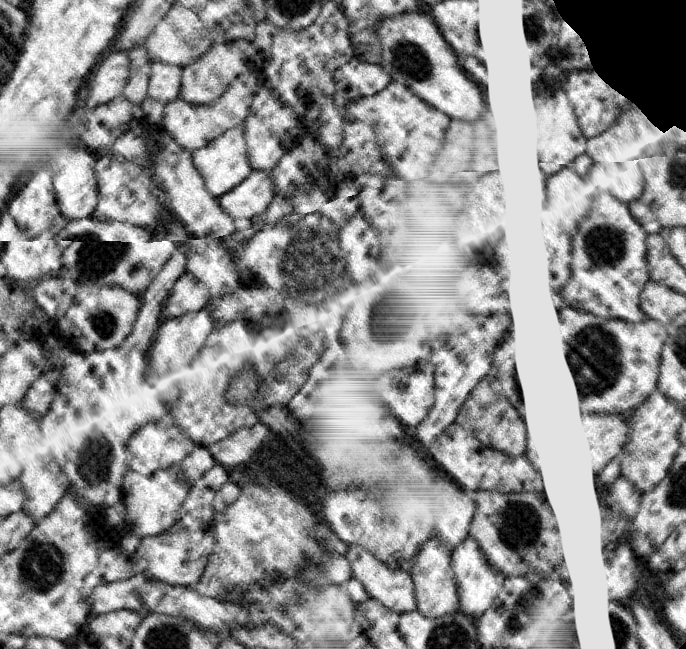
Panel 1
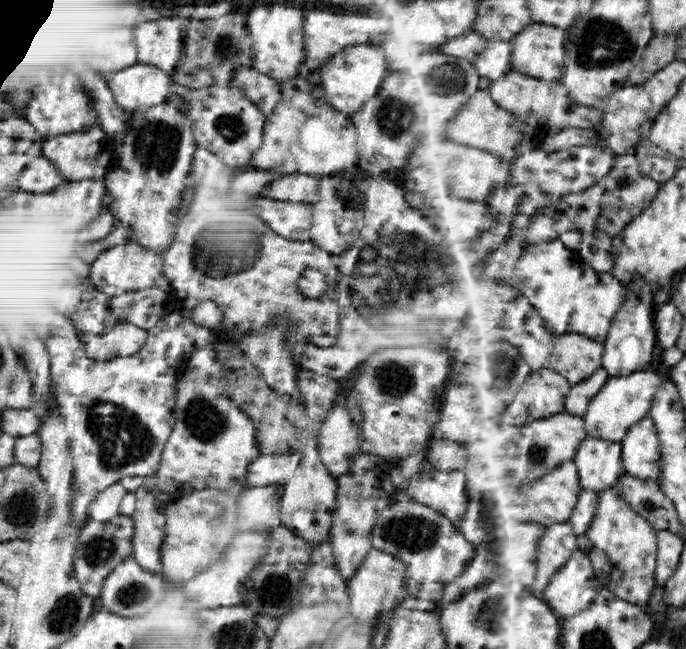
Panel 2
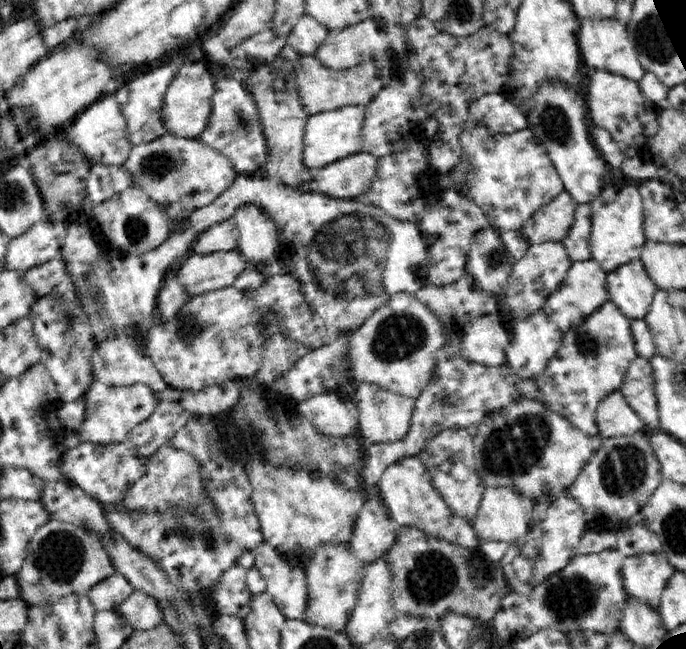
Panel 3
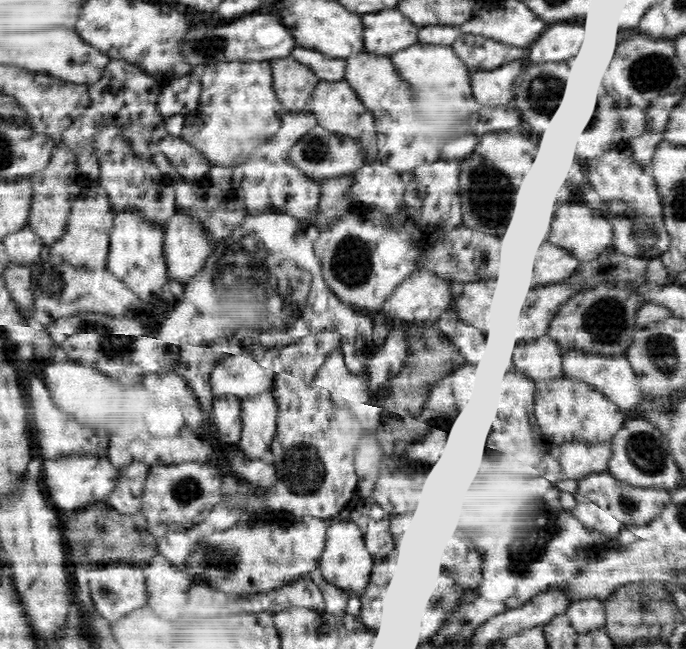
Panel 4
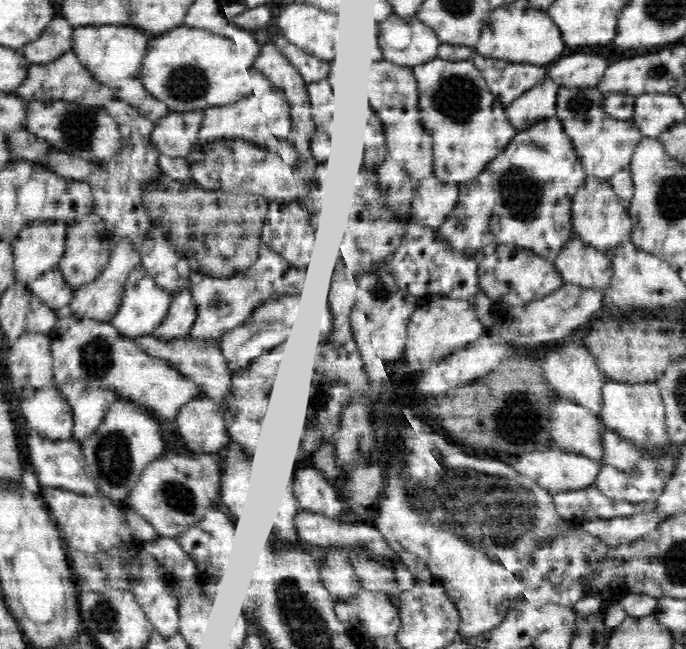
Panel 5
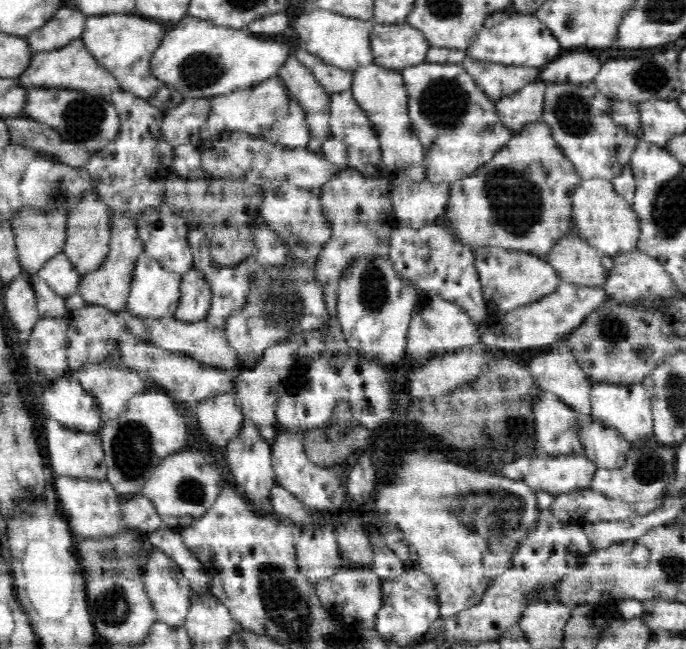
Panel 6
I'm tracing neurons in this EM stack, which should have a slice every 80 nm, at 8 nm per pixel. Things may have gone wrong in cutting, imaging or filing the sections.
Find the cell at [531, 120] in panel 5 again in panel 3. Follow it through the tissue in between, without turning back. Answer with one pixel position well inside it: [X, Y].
[616, 419]

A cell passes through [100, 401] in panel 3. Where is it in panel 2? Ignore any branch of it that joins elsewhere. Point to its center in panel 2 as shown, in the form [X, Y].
[128, 267]

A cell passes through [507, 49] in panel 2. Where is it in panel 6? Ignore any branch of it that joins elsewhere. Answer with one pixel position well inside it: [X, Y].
[59, 272]

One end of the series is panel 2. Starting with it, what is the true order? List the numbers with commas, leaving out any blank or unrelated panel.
2, 4, 3, 1, 6, 5

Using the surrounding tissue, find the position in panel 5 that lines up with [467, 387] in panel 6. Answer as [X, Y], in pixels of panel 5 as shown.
[467, 379]

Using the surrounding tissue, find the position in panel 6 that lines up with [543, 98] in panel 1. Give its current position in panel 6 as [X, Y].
[306, 24]

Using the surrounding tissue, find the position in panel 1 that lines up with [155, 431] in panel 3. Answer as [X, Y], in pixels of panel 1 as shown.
[209, 494]

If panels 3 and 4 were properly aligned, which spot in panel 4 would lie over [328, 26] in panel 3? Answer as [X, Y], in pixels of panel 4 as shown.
[23, 229]

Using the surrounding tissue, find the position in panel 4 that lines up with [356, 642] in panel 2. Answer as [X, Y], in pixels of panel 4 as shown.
[643, 227]

